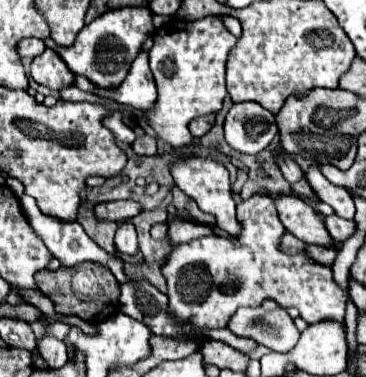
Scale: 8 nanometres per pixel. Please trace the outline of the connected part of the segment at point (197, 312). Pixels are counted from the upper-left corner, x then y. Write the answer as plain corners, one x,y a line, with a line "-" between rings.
252,196
250,200
244,200
238,204
238,218
244,226
240,238
224,240
220,236
206,236
178,244
162,264
162,274
168,284
168,310
178,326
192,328
188,334
176,338
202,344
206,340
204,330
226,328
238,308
256,308
264,298
274,298
284,308
298,308
308,324
334,320
346,330
346,298
332,280
332,270
312,262
306,254
292,258
278,250
278,238
284,232
284,226
272,198

